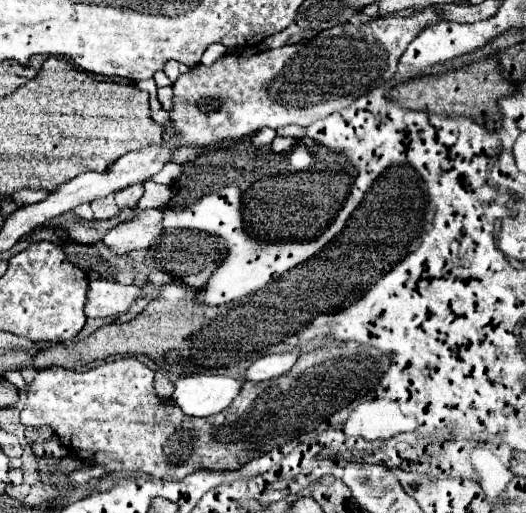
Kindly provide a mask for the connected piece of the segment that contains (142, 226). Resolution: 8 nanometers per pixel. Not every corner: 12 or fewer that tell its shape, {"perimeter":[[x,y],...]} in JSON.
{"perimeter":[[135,208],[135,218],[107,232],[115,256],[149,248],[161,234],[161,210]]}

